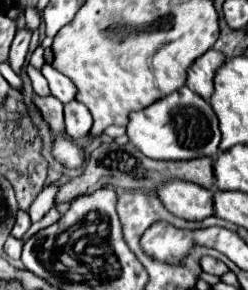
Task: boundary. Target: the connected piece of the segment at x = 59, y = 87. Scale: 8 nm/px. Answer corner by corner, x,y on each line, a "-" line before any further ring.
45,64
41,72
43,72
43,76
47,78
49,88
51,88
51,94
53,94
57,100
61,100
63,104
75,100
77,88
75,88
75,84
73,84
65,74
61,74
59,70
55,70
55,68
49,66
49,64

